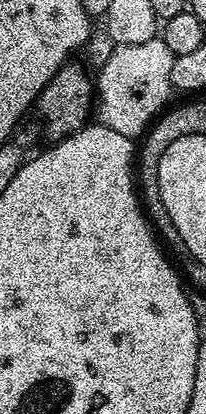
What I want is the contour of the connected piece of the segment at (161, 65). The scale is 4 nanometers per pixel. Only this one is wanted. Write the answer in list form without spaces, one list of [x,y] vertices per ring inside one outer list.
[[[160,36],[144,44],[115,45],[112,50],[99,76],[96,76],[98,118],[108,129],[136,140],[147,133],[153,120],[167,105],[166,100],[172,95],[170,70],[173,69],[175,56]]]

